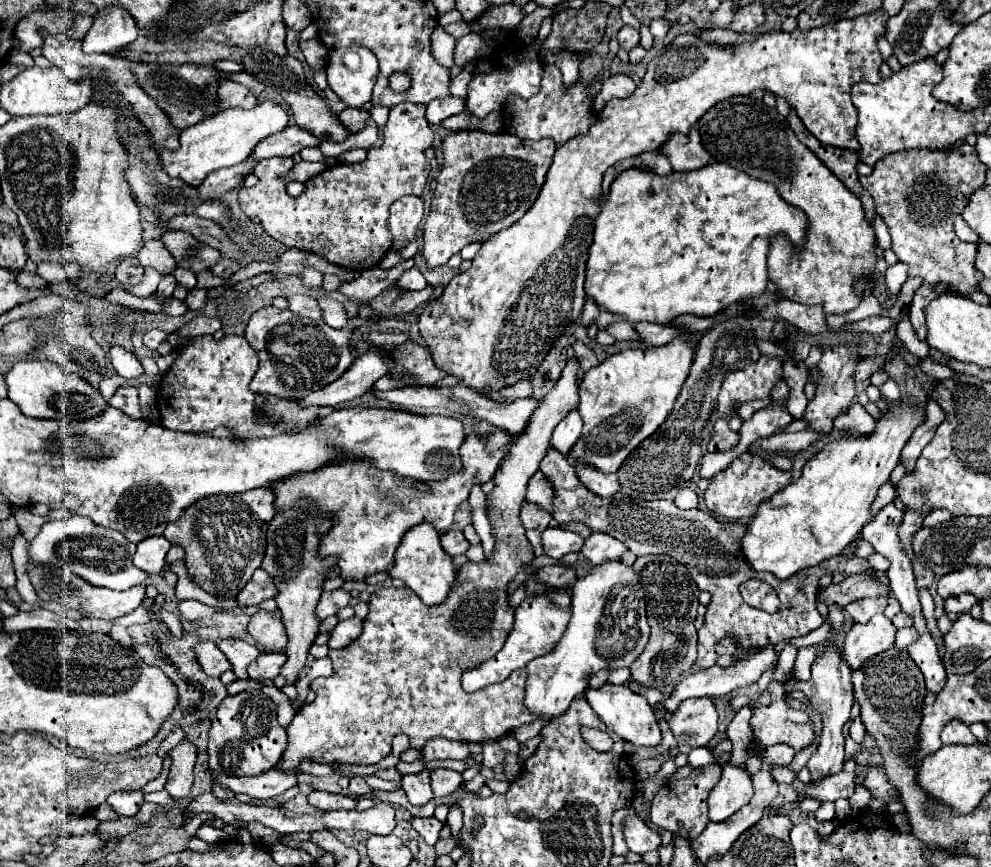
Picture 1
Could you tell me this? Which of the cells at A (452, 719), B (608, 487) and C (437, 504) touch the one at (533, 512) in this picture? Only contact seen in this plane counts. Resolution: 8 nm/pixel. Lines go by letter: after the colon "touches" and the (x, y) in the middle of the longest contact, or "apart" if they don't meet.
A: touches (520, 517)
B: apart
C: apart

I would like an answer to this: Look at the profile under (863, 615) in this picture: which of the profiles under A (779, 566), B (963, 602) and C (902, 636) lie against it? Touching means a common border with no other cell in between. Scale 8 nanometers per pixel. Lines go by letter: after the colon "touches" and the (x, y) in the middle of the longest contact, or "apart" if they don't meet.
A: apart
B: apart
C: apart

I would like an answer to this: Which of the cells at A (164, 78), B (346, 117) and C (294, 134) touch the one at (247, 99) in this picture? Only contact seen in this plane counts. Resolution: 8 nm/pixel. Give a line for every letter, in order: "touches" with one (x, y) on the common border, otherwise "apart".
A: touches (216, 96)
B: apart
C: apart

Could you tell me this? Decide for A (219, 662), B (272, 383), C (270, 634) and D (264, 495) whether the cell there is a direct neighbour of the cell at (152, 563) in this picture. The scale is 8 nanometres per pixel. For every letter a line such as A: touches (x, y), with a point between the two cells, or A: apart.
A: apart
B: apart
C: apart
D: touches (167, 539)

